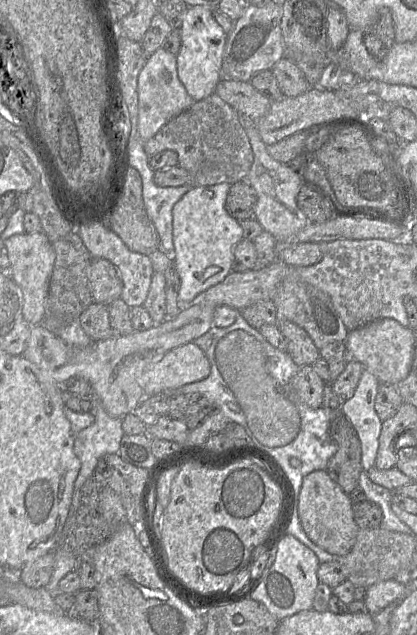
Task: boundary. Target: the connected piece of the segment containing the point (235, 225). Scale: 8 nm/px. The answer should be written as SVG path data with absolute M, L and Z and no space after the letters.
M229 183L193 187L173 207L174 265L180 279L179 301L182 306L192 304L200 293L221 283L233 271L234 249L244 237L240 222L225 208L230 188Z

